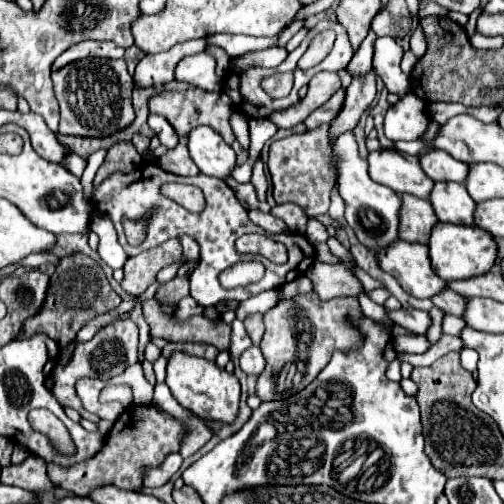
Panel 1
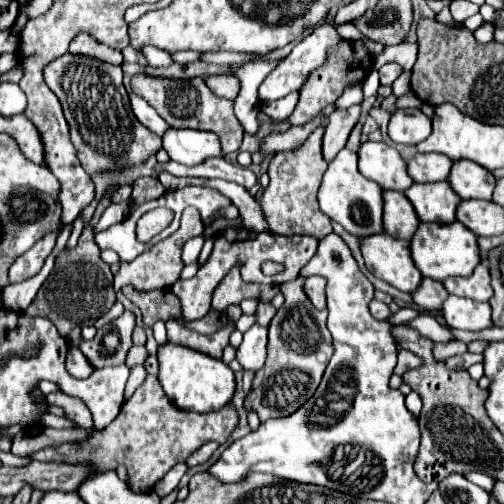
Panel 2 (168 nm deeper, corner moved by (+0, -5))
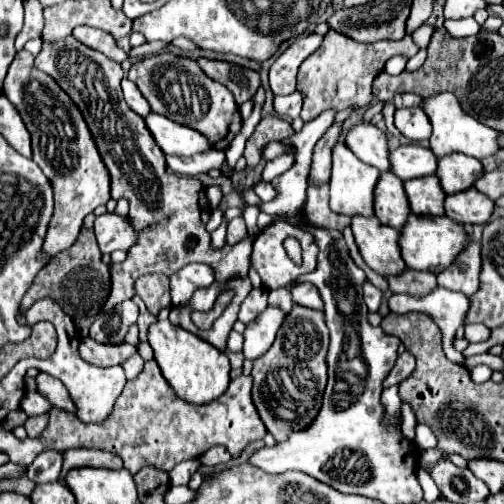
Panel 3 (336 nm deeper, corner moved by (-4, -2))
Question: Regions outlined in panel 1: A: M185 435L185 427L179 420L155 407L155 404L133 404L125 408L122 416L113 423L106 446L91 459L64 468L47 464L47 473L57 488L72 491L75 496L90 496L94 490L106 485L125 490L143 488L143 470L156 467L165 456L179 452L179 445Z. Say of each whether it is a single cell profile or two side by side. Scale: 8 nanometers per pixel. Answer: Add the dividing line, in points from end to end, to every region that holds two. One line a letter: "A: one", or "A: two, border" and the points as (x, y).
A: one

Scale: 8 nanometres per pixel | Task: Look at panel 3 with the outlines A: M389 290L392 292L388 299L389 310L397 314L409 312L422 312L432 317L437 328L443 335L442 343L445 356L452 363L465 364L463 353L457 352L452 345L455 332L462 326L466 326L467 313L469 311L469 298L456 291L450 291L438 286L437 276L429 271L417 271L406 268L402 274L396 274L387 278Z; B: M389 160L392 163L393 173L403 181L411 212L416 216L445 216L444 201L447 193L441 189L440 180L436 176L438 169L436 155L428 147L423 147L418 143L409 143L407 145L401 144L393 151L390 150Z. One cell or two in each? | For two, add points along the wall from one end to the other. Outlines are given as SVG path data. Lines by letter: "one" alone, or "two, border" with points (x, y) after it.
A: two, border (437, 286), (420, 297), (403, 293), (392, 294)
B: two, border (435, 175), (428, 174), (403, 181)

